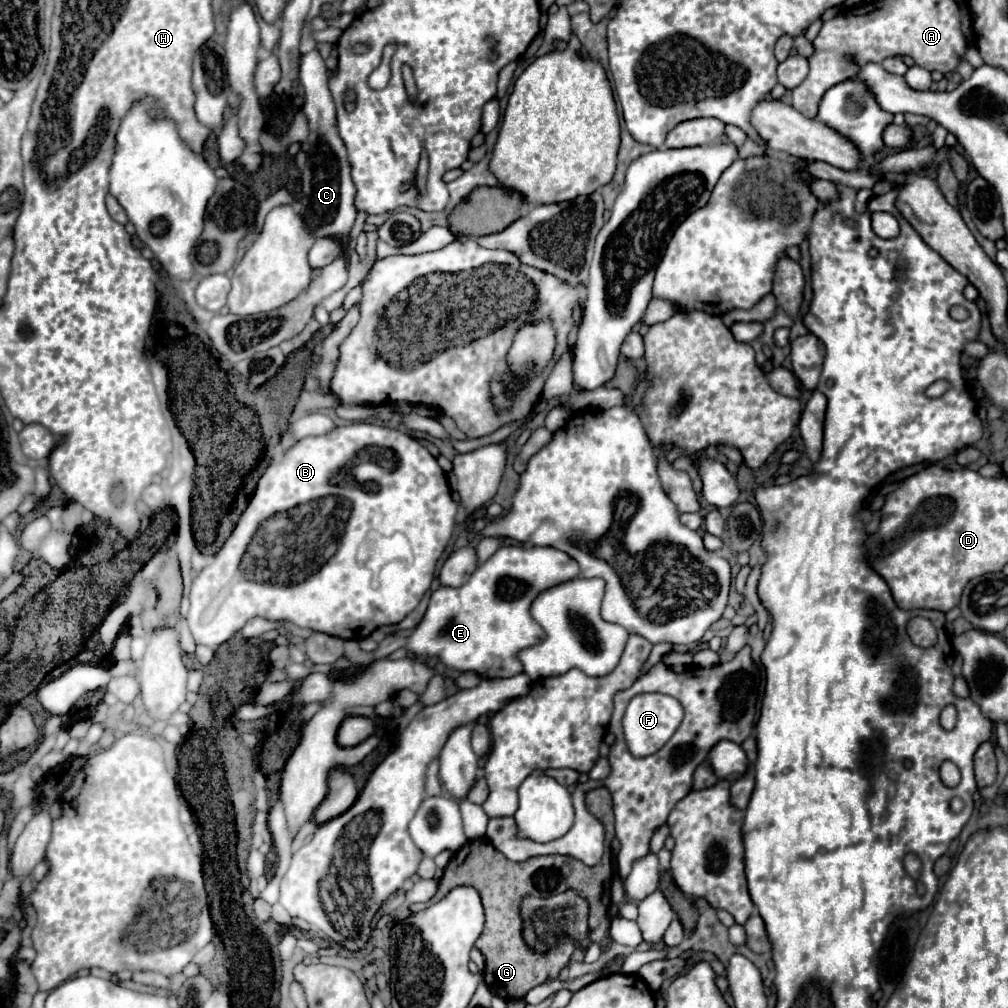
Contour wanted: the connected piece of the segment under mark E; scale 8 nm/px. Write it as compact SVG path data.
M500 547L482 563L470 579L454 589L440 587L432 593L426 615L410 637L388 635L374 651L366 653L356 641L344 641L344 659L354 667L364 667L374 659L388 657L400 647L408 647L416 657L440 657L442 663L456 671L474 671L480 677L512 677L522 673L516 653L528 645L538 645L544 631L532 621L532 601L552 585L570 581L580 575L580 565L564 551L552 547Z

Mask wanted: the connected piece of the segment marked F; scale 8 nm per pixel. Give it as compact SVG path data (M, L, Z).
M644 693L644 695L636 695L624 713L622 719L622 727L624 727L624 737L626 737L626 745L630 749L630 753L634 757L646 757L656 753L678 729L678 725L682 723L682 715L684 709L682 705L668 695L660 695L660 693Z

